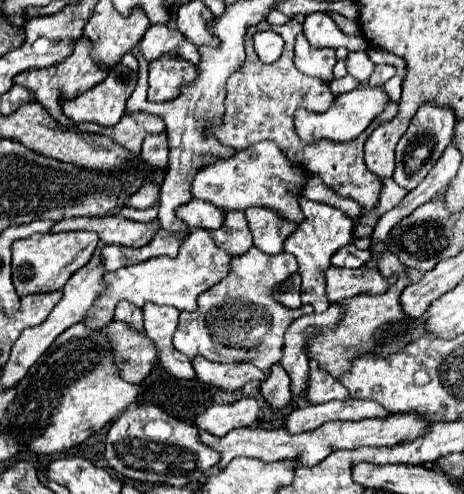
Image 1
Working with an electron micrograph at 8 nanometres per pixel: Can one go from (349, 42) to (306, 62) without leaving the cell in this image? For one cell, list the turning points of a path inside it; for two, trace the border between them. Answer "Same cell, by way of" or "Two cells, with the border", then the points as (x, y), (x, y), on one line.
Two cells, with the border (301, 32), (309, 41), (310, 47), (318, 49), (330, 48), (336, 51)

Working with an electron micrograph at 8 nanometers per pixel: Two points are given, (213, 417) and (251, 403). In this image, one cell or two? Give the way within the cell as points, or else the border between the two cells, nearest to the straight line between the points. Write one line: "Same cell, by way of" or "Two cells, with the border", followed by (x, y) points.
Same cell, by way of (248, 415)

